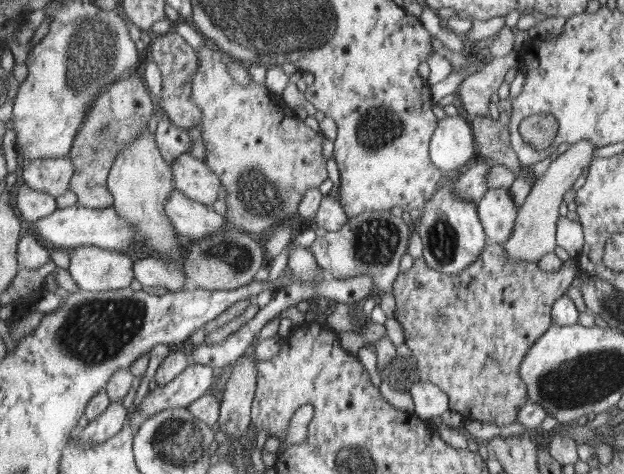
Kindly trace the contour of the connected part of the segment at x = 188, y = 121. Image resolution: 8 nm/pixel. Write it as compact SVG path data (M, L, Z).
M171 30L158 35L155 42L150 44L148 51L152 61L161 69L162 91L158 105L168 112L169 119L179 128L189 130L204 121L204 112L193 102L193 79L200 67L200 54L190 47L190 44L178 32Z

